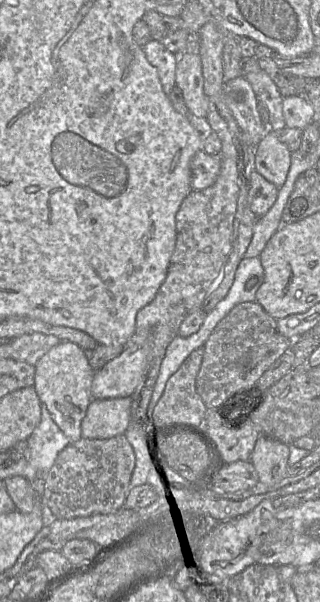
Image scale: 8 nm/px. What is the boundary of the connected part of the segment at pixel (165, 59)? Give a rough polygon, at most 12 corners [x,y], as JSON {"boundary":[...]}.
{"boundary":[[157,40],[142,49],[157,69],[163,91],[176,86],[180,54],[170,52]]}

